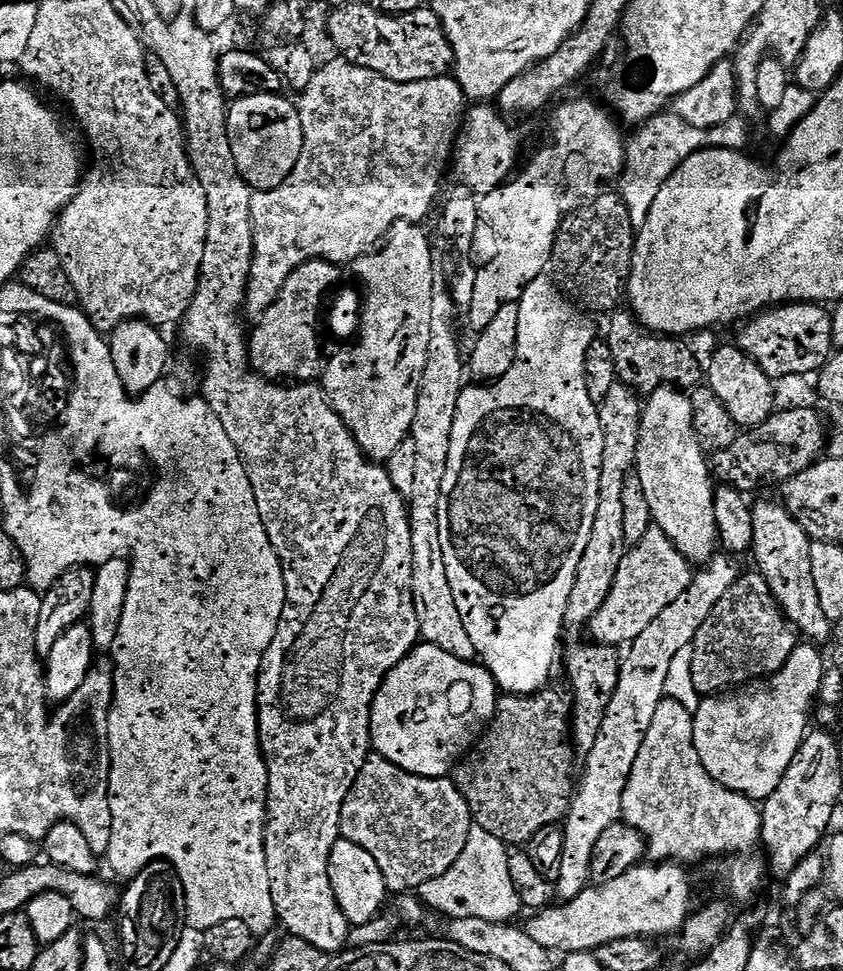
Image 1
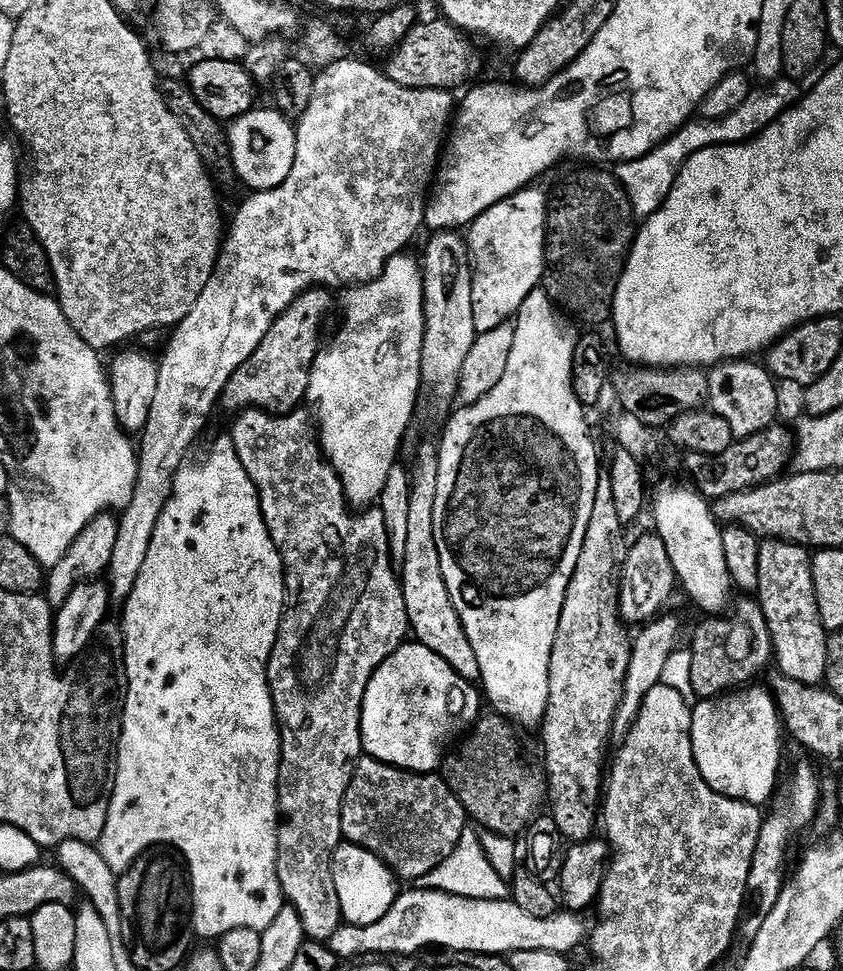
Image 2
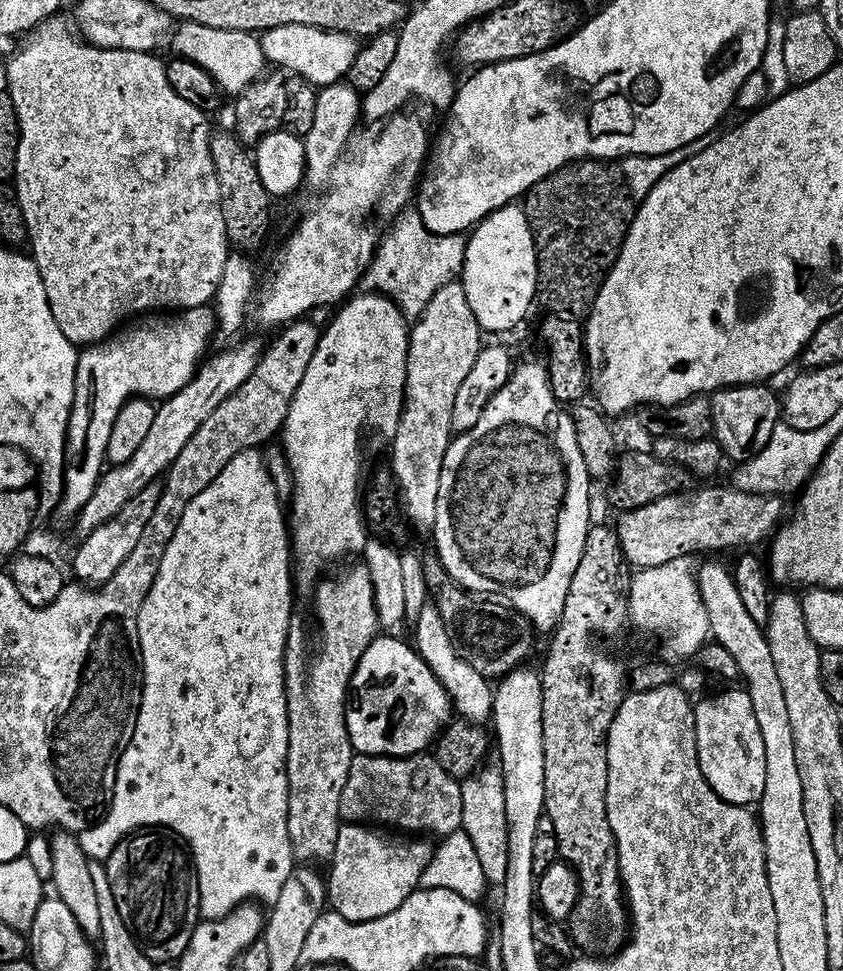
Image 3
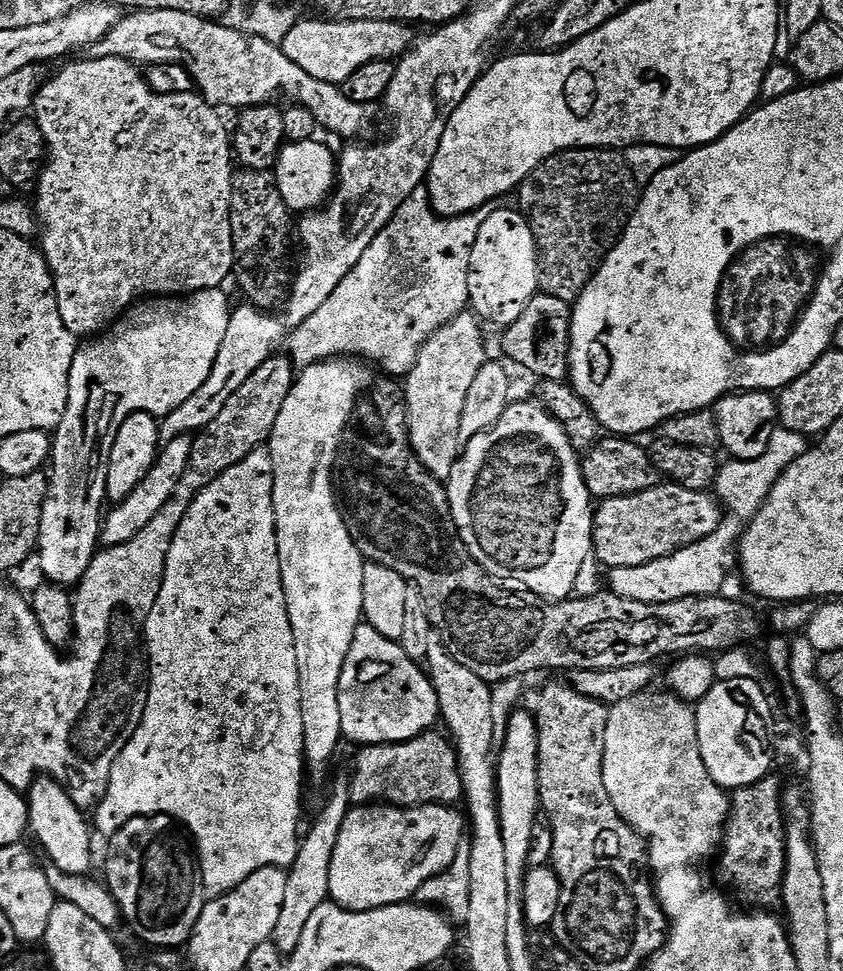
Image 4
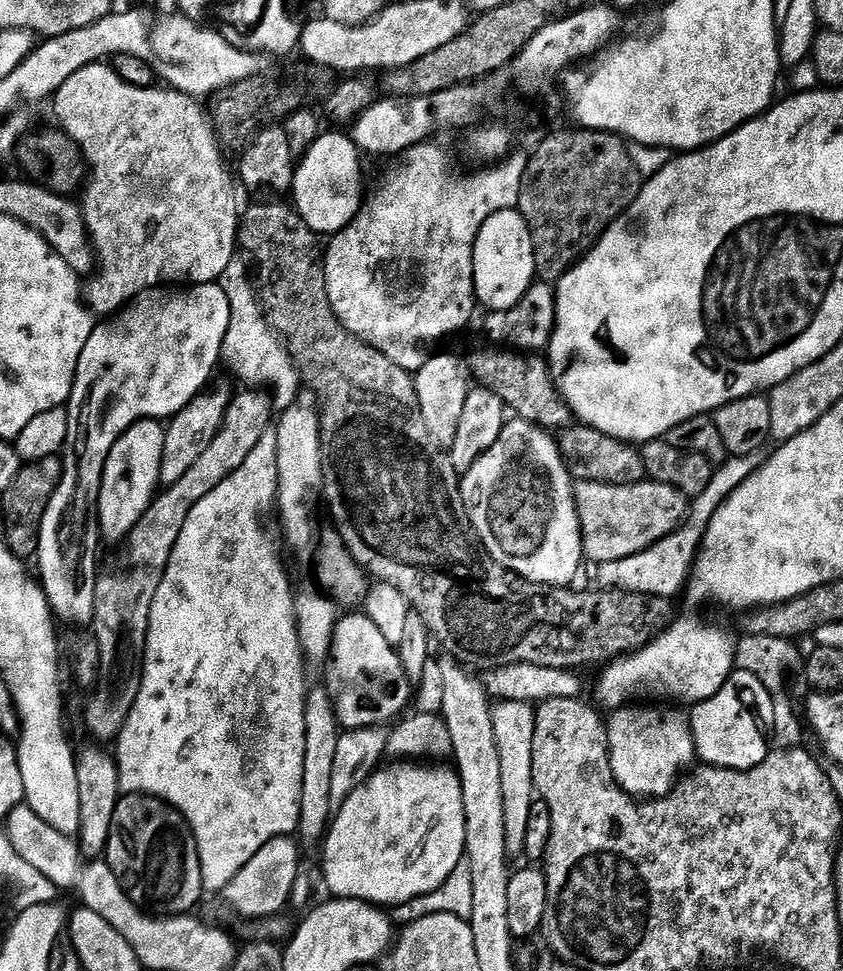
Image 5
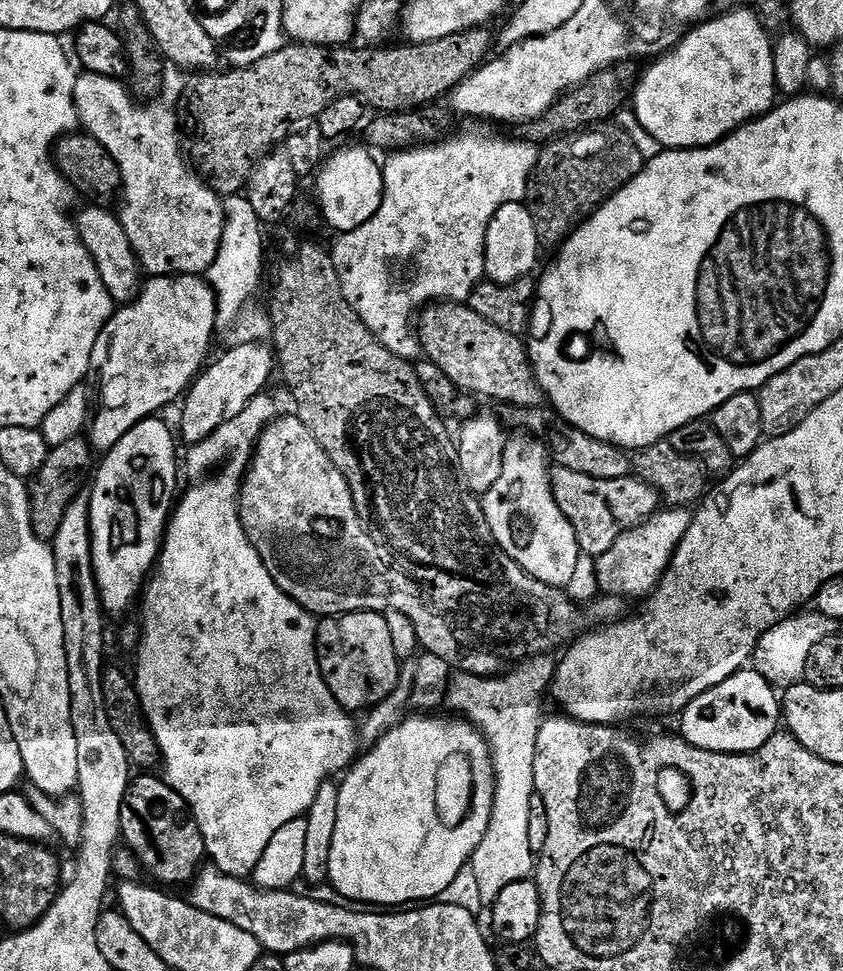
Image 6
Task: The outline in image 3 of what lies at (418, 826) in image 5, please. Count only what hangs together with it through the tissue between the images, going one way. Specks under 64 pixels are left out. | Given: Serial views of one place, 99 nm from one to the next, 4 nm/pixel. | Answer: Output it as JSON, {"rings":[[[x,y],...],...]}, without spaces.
{"rings":[[[358,824],[341,827],[336,853],[330,861],[332,880],[330,876],[326,884],[328,904],[331,911],[355,924],[394,914],[394,910],[421,887],[424,871],[434,859],[434,848],[423,844],[420,841],[423,839],[413,839],[416,840],[413,844],[399,844],[376,832],[379,831]]]}

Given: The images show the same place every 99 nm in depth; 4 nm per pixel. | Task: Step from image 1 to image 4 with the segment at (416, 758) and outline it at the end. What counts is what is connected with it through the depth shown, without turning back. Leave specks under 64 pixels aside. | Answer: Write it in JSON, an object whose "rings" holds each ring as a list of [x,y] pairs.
{"rings":[[[366,622],[358,626],[350,654],[346,654],[346,666],[342,666],[342,678],[338,682],[338,706],[342,710],[343,739],[353,740],[356,746],[401,744],[435,729],[440,720],[438,694],[427,671],[408,657],[397,641],[382,638],[382,634]]]}

